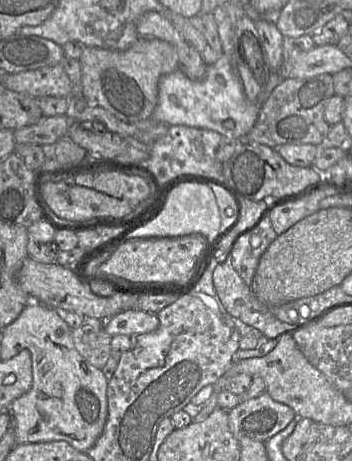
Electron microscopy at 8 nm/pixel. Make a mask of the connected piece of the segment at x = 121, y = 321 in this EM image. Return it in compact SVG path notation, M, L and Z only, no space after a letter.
M129 309L120 312L106 321L103 321L105 331L111 336L139 334L155 331L159 326L159 320L154 313L139 309Z

